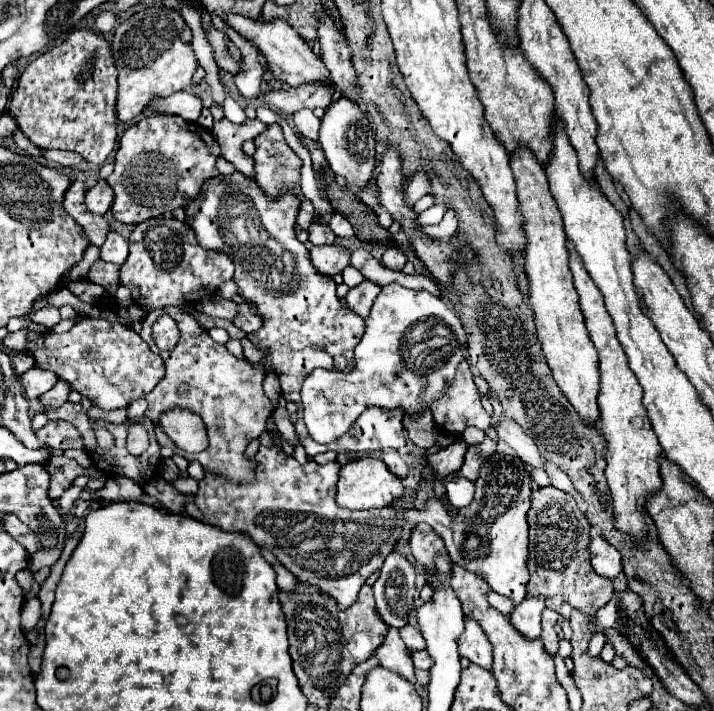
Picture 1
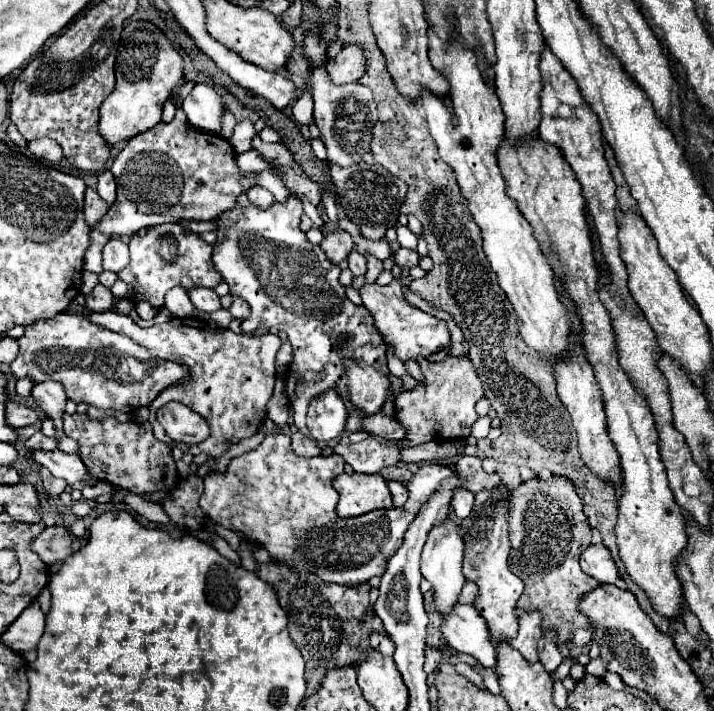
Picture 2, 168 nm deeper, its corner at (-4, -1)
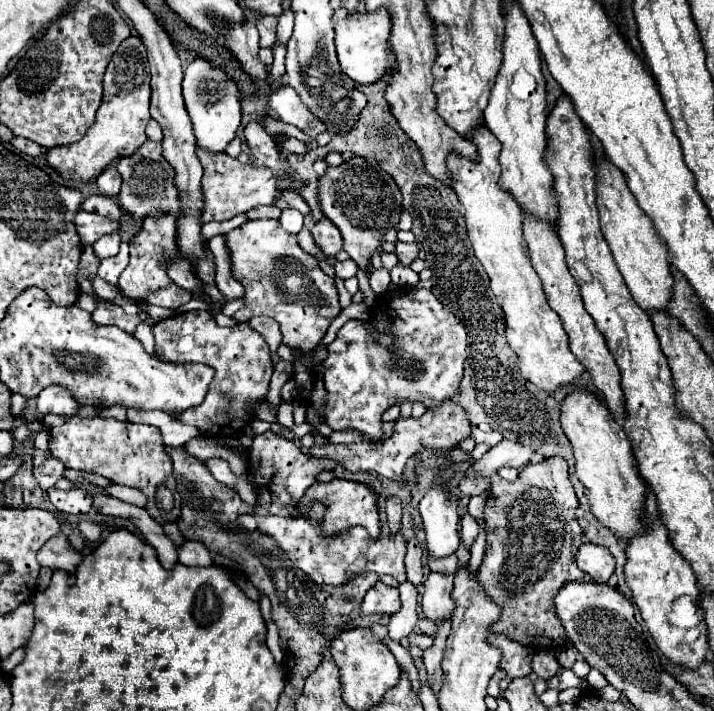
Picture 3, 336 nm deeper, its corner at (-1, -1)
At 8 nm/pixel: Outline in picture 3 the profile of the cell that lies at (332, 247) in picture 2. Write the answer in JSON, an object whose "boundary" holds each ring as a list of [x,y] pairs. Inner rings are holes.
{"boundary":[[[327,218],[315,222],[315,226],[311,228],[311,234],[327,256],[335,256],[339,250],[343,250],[343,238],[337,226],[333,226]]]}

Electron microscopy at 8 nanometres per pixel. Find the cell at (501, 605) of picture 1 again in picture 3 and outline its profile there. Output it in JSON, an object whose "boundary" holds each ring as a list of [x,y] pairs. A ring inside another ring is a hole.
{"boundary":[[[455,554],[441,559],[433,559],[429,557],[427,564],[431,571],[443,574],[455,574],[458,569],[458,561]]]}

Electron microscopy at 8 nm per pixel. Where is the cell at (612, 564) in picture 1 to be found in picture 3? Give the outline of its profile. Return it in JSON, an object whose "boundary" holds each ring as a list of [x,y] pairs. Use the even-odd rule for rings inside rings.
{"boundary":[[[581,544],[575,554],[575,564],[595,582],[603,582],[603,584],[611,578],[615,570],[615,558],[611,556],[611,552],[597,544]]]}

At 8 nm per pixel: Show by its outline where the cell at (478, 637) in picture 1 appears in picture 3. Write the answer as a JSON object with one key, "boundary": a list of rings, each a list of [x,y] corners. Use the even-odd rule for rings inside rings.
{"boundary":[[[429,572],[423,588],[421,610],[429,620],[443,620],[443,616],[451,616],[455,610],[455,602],[451,598],[455,574],[437,574]]]}

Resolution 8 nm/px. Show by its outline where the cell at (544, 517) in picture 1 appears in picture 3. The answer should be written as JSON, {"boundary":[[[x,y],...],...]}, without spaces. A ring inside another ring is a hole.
{"boundary":[[[555,456],[555,458],[545,458],[543,462],[537,464],[527,464],[519,472],[519,478],[515,482],[507,482],[499,476],[493,476],[487,506],[485,506],[487,544],[477,578],[483,592],[501,608],[501,616],[493,622],[491,632],[503,634],[531,650],[535,648],[555,650],[569,644],[563,624],[555,614],[553,598],[567,582],[585,578],[585,572],[581,572],[575,566],[575,554],[581,546],[583,530],[575,516],[575,508],[579,506],[579,502],[567,470],[569,470],[567,462]]]}

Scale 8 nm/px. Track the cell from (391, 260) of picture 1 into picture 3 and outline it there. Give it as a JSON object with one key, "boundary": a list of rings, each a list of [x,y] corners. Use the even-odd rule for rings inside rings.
{"boundary":[[[397,242],[395,246],[397,246],[395,254],[397,254],[399,262],[403,262],[405,266],[409,266],[409,264],[417,258],[417,254],[419,254],[419,246],[417,246],[417,244],[403,244],[403,242]]]}

